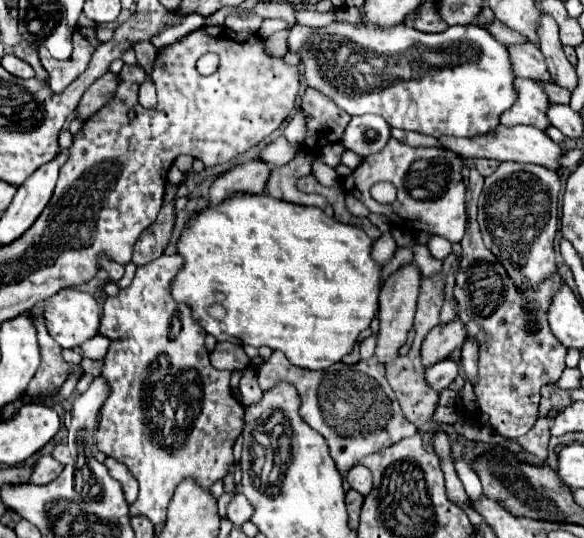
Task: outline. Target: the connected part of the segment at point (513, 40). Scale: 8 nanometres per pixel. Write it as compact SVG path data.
M498 18L494 22L478 22L482 28L486 28L498 42L502 42L504 46L512 46L512 44L520 44L526 42L526 38L522 34L518 34L516 30L508 28L506 24L502 24Z

